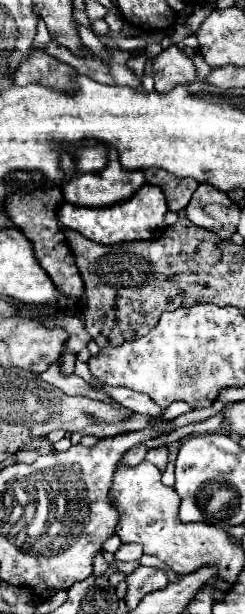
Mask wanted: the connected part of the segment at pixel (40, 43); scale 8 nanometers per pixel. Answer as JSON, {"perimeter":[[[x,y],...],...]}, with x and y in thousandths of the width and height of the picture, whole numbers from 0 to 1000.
{"perimeter":[[[155,31],[155,54],[147,54],[147,64],[139,64],[139,80],[147,83],[180,83],[204,67],[212,67],[212,60],[204,60],[196,47],[180,44],[180,34]]]}

